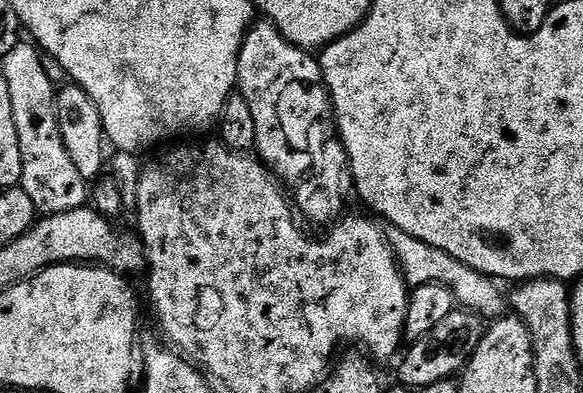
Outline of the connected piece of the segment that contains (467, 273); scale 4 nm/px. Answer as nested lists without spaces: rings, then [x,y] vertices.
[[[389,226],[386,231],[386,239],[398,259],[399,267],[409,286],[438,283],[451,291],[455,304],[459,308],[474,311],[486,321],[497,321],[507,314],[507,296],[506,299],[502,296],[502,291],[498,288],[501,286],[489,275],[456,261],[456,257],[448,257],[448,253],[444,253],[440,249],[428,246],[422,241],[416,241],[414,237],[404,233],[398,227]]]

